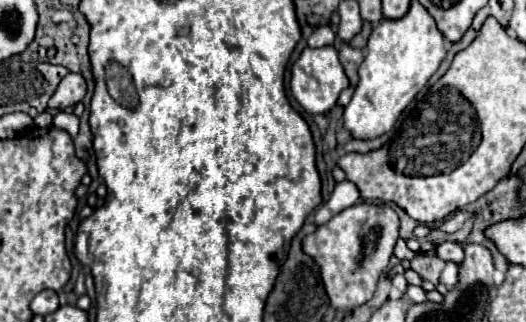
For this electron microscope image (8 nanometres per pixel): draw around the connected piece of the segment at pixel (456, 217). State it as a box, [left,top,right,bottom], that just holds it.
[438,210,470,233]

